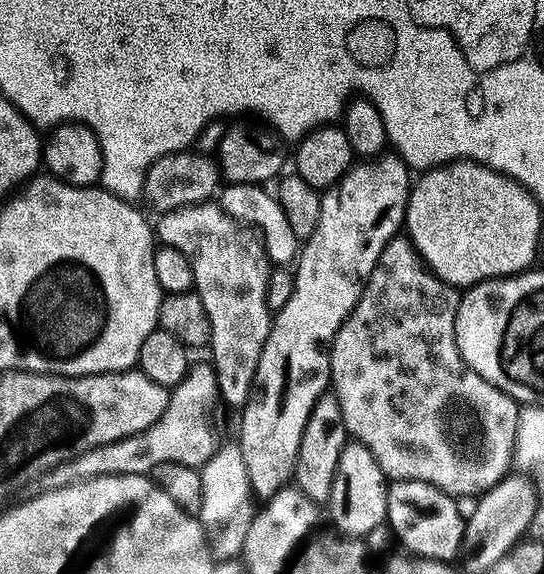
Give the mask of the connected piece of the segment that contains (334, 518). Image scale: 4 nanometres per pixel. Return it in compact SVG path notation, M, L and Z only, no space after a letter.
M347 442L340 454L336 474L332 478L332 490L328 501L330 520L337 531L351 538L369 537L376 526L386 523L386 490L388 478L380 470L376 458L368 446L357 442Z

